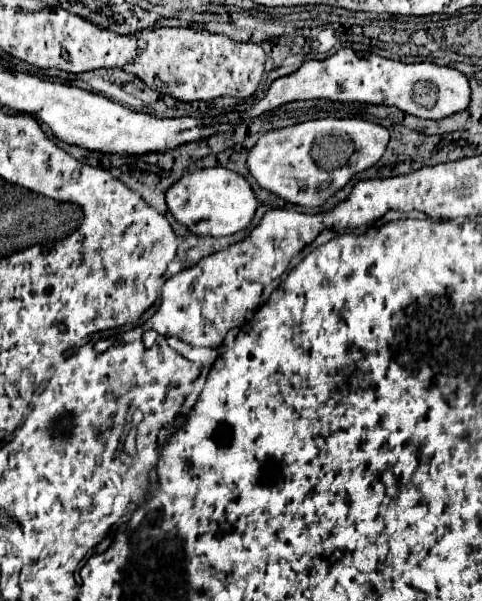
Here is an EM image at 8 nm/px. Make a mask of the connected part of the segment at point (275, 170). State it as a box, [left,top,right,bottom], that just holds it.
[247,119,389,207]

